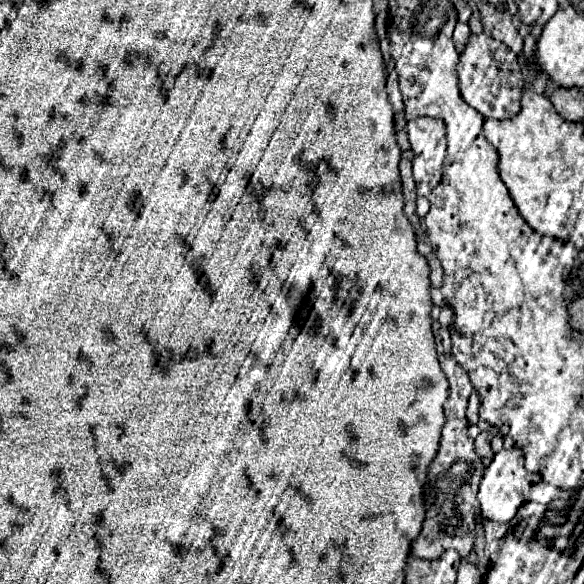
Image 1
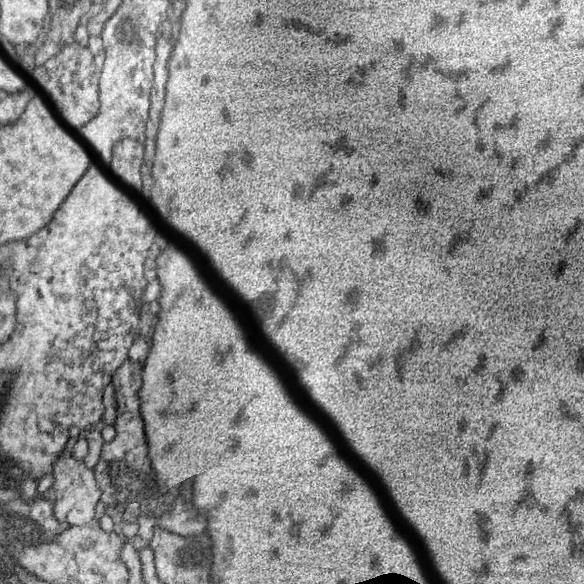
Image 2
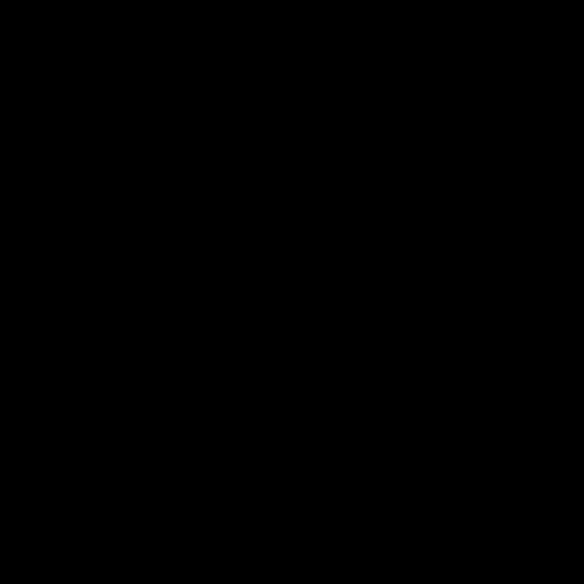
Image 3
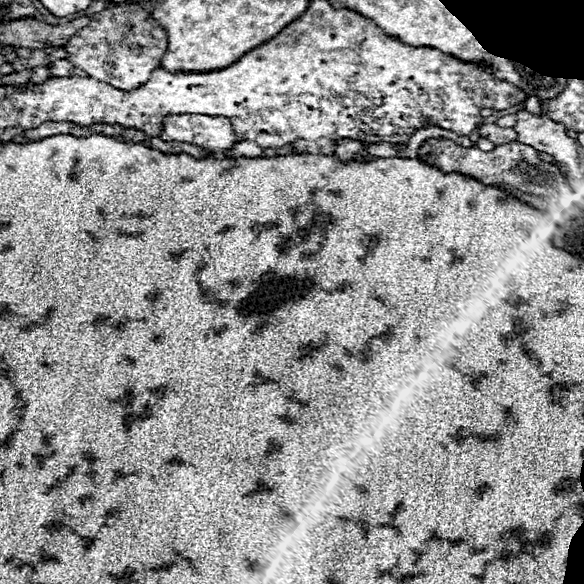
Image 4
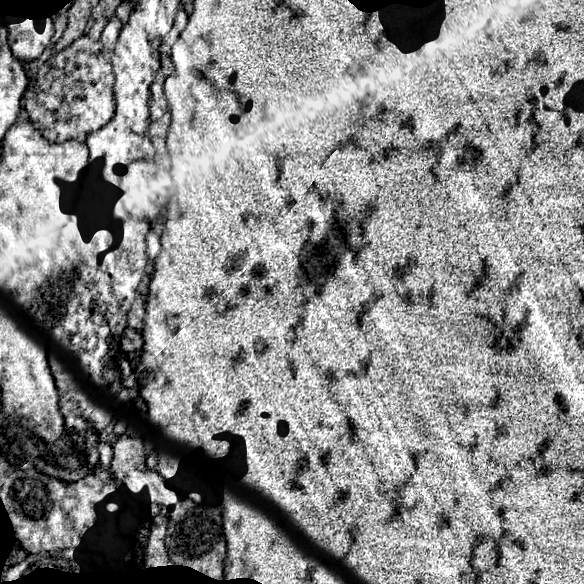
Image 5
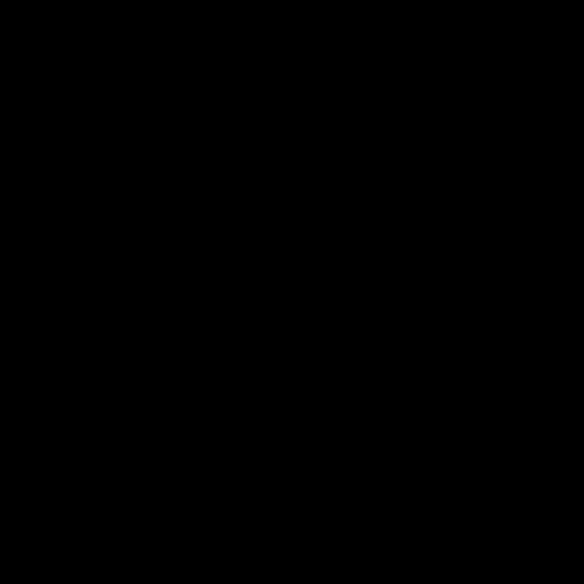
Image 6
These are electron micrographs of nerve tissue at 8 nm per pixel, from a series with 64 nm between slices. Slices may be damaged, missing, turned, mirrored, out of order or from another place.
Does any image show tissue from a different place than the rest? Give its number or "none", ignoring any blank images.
none

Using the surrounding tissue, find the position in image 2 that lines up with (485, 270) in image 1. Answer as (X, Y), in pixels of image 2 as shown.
(96, 266)

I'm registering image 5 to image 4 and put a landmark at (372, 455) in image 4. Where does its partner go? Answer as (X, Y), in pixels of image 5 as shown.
(432, 418)

